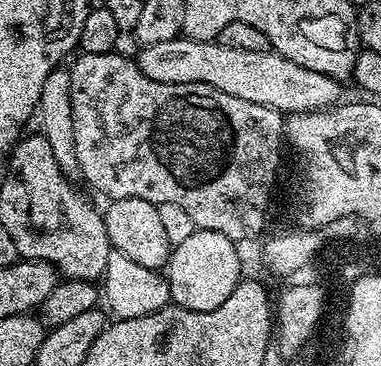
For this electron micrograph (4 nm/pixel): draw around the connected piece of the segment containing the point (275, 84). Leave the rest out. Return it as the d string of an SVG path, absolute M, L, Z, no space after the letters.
M180 34L175 36L169 42L153 42L152 44L142 45L138 49L137 63L139 71L145 74L145 78L153 78L153 82L169 82L170 84L208 84L217 90L221 90L221 94L233 94L233 98L245 98L245 102L257 102L261 106L269 106L275 108L278 112L290 114L292 112L317 112L320 108L330 108L340 103L339 88L340 81L329 78L325 74L317 74L317 70L305 70L305 66L297 66L297 62L289 62L289 58L279 55L278 52L272 50L270 52L258 52L257 50L233 50L233 46L225 46L214 40L188 40L186 36Z

